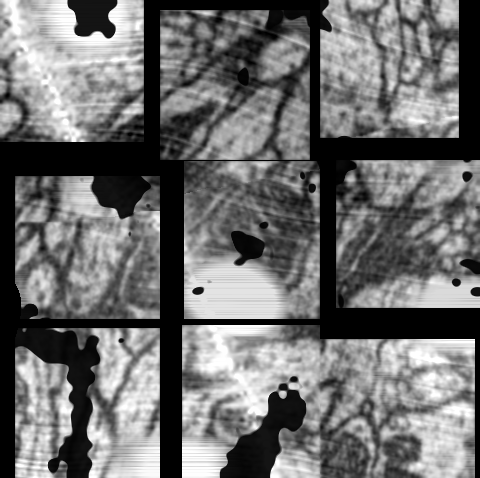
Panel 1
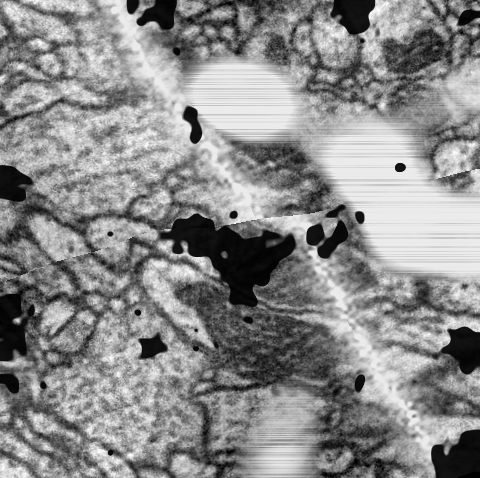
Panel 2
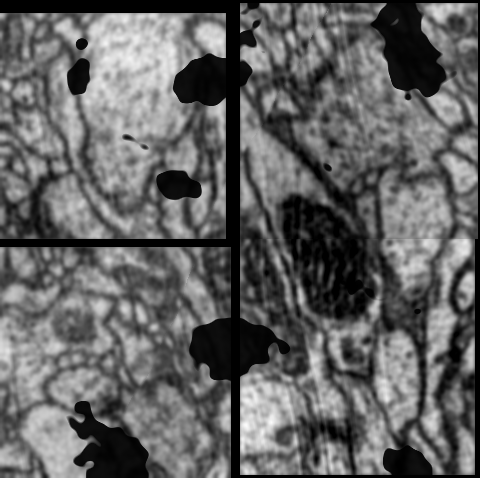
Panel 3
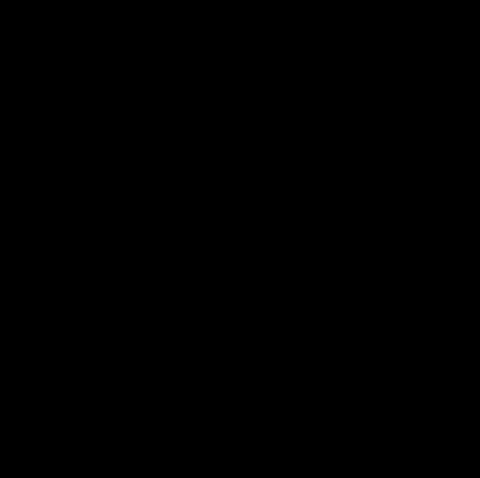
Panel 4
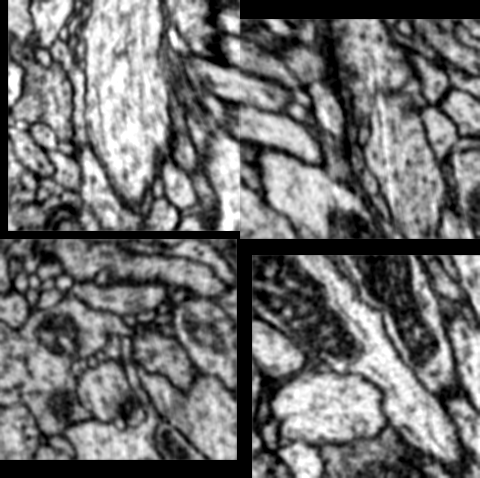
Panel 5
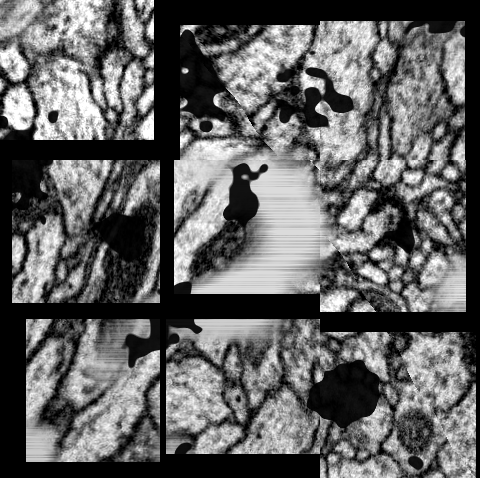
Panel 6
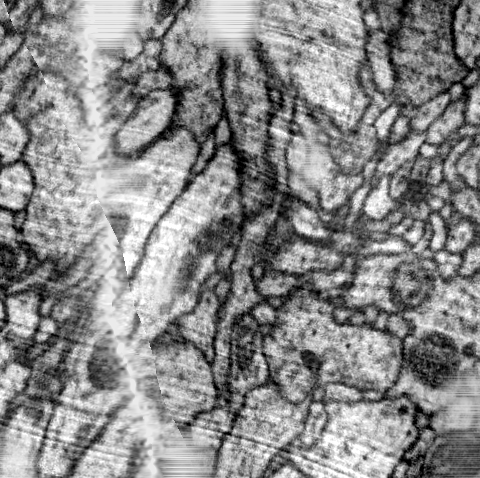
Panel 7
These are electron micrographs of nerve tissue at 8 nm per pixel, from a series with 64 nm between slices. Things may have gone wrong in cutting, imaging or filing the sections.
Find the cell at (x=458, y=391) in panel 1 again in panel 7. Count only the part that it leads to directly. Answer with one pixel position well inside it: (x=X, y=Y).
(x=361, y=357)

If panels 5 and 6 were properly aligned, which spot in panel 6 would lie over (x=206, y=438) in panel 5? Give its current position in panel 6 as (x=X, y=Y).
(x=294, y=437)

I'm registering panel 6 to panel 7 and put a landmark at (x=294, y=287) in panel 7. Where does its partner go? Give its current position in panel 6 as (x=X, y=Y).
(x=314, y=288)

